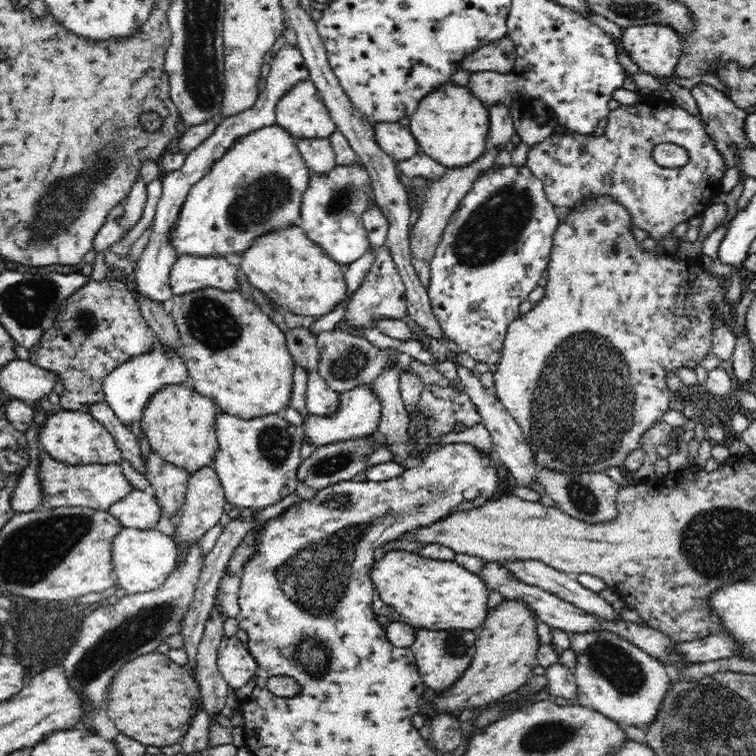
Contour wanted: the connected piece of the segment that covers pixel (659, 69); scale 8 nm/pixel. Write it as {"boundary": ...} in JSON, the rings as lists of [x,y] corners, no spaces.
{"boundary":[[[668,25],[624,28],[622,46],[630,58],[652,76],[670,77],[683,50],[682,37]]]}

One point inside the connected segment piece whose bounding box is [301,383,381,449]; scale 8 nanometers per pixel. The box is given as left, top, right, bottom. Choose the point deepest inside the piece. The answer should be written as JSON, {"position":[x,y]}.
{"position":[359,411]}

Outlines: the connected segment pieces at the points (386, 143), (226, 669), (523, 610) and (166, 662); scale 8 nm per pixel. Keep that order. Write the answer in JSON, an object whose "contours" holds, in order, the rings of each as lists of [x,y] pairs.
{"contours":[[[[390,122],[376,123],[372,127],[376,143],[396,162],[408,160],[419,152],[418,142],[410,133],[409,127]]],[[[236,636],[222,640],[218,646],[217,655],[220,673],[233,689],[238,690],[246,686],[254,678],[258,663],[250,654],[247,645]]],[[[504,599],[499,607],[488,611],[482,632],[475,642],[472,662],[456,683],[432,698],[432,706],[442,712],[456,714],[464,709],[477,709],[500,700],[507,694],[517,693],[526,684],[532,669],[537,666],[538,615],[520,599]]],[[[145,654],[130,659],[114,676],[114,686],[110,686],[108,698],[108,716],[116,722],[116,728],[122,734],[138,738],[144,746],[162,749],[180,742],[200,705],[202,696],[194,674],[170,660],[167,654]]]]}

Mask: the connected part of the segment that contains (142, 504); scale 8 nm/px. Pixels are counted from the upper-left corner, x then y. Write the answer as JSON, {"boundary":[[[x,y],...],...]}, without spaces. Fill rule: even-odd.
{"boundary":[[[137,488],[115,502],[108,511],[123,527],[138,530],[154,529],[161,516],[161,506],[153,492]]]}

